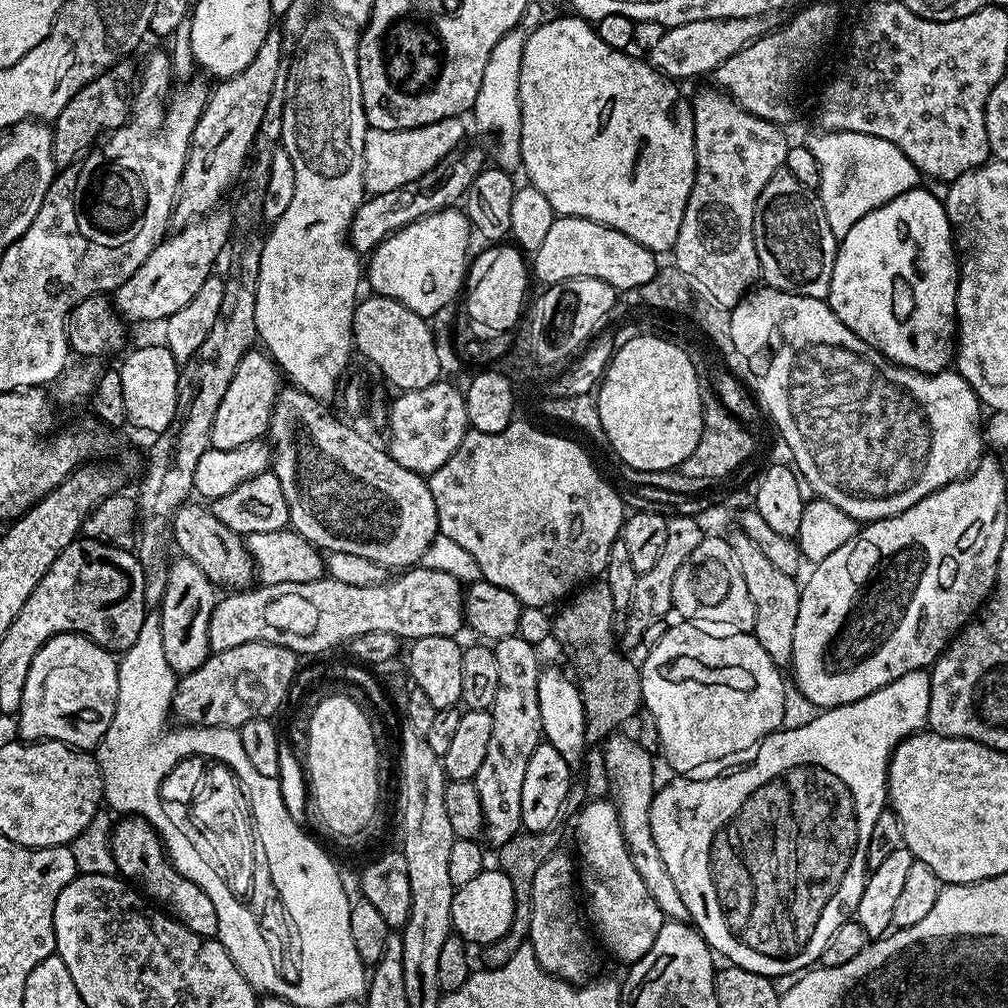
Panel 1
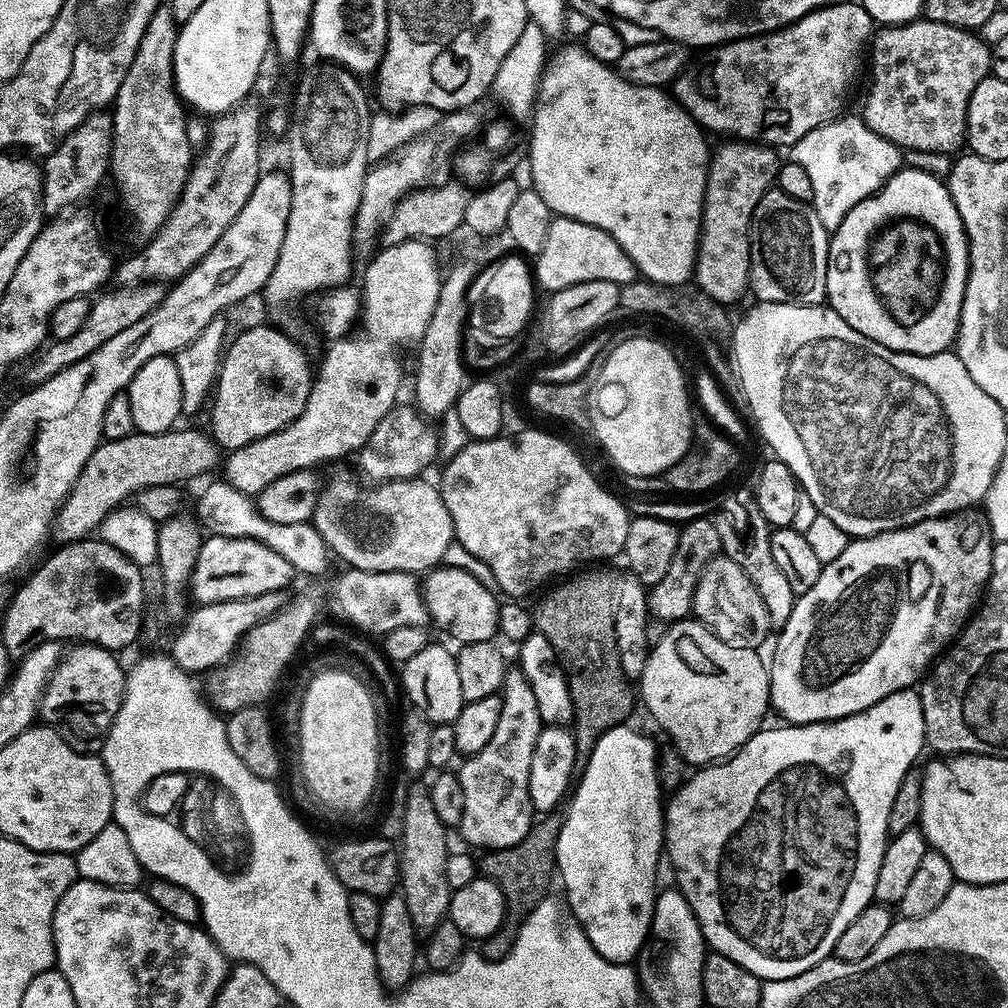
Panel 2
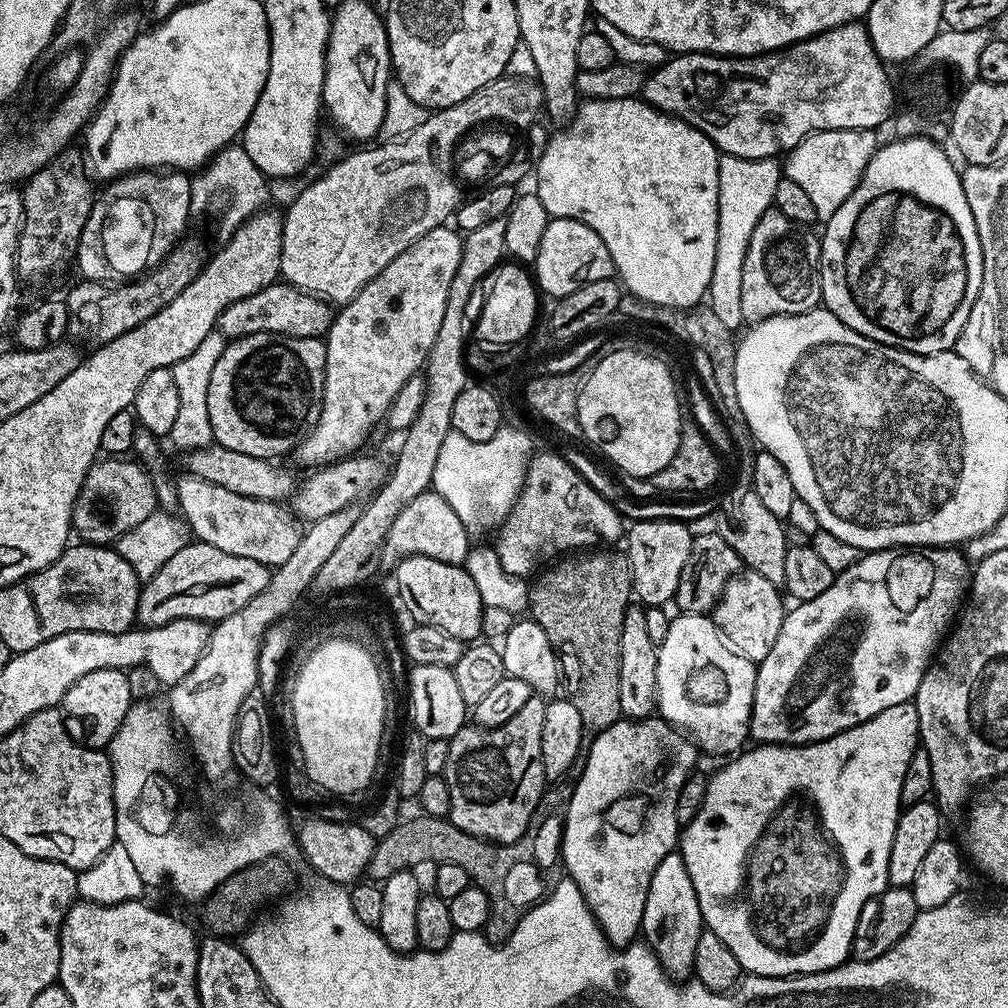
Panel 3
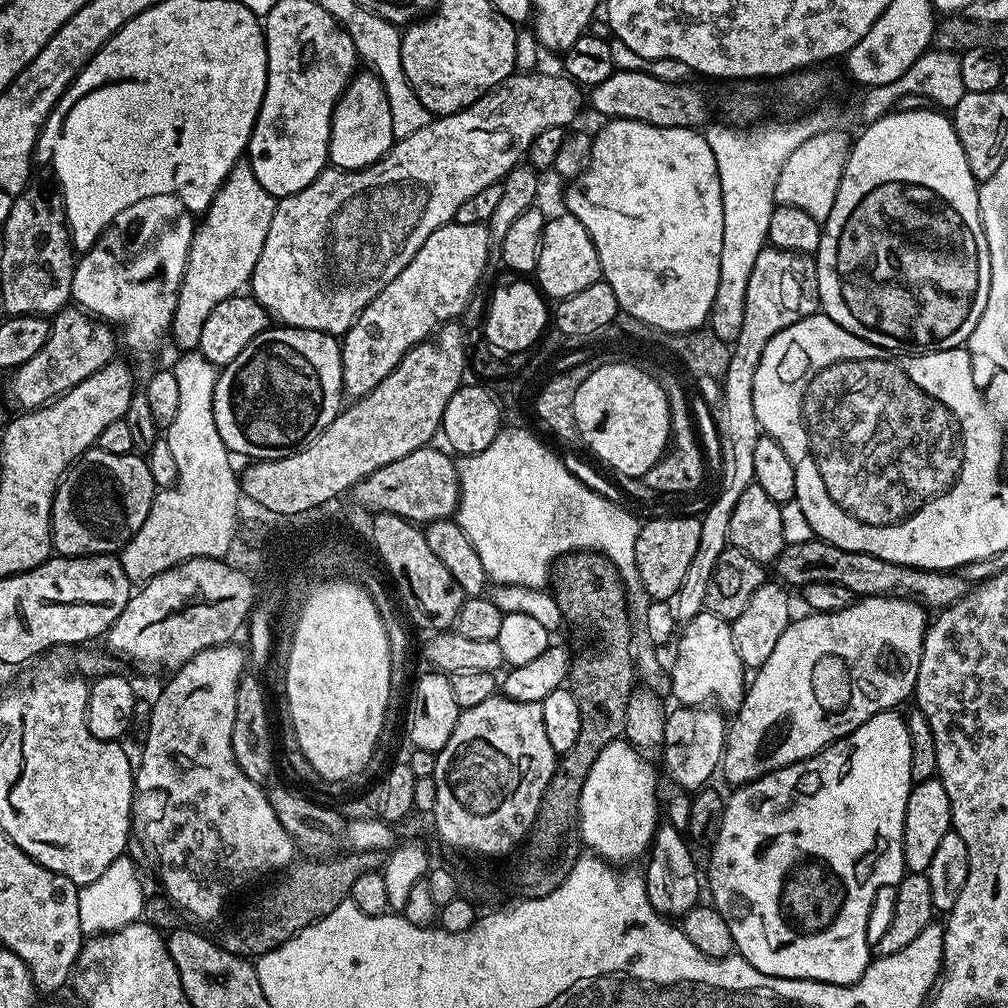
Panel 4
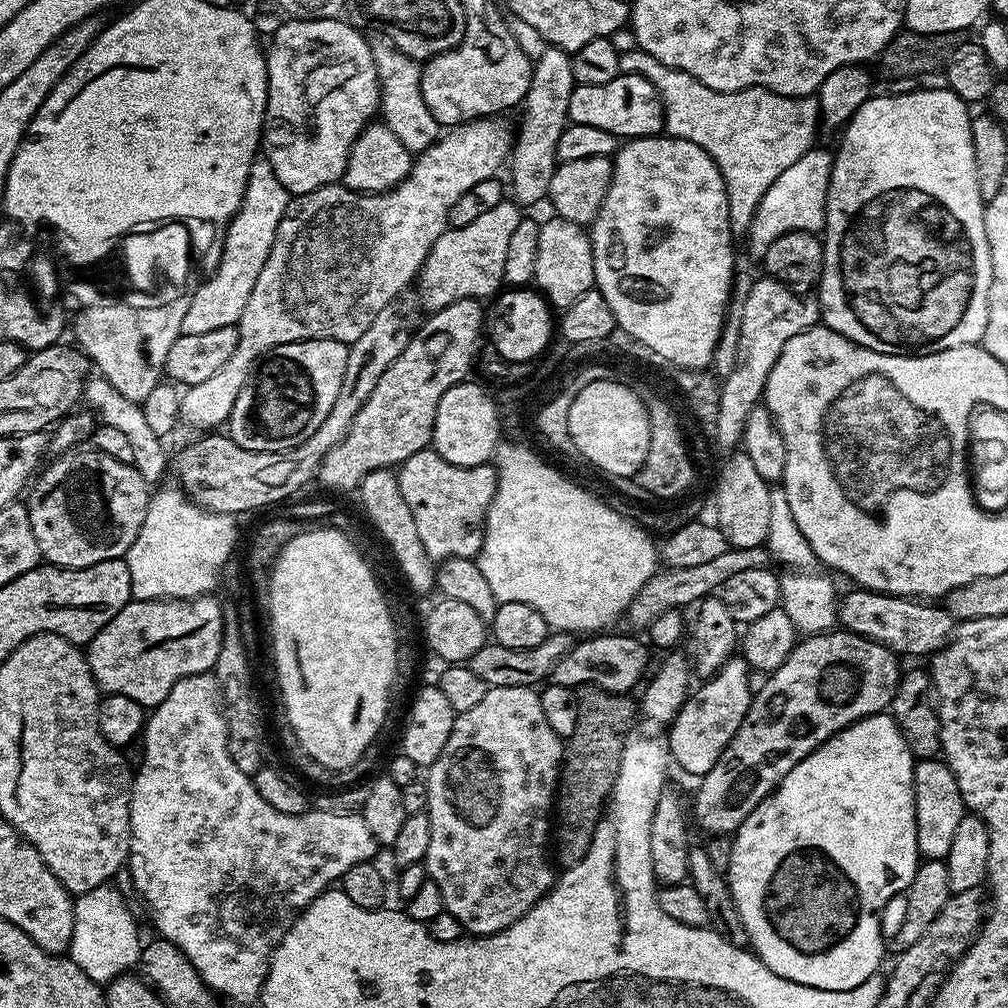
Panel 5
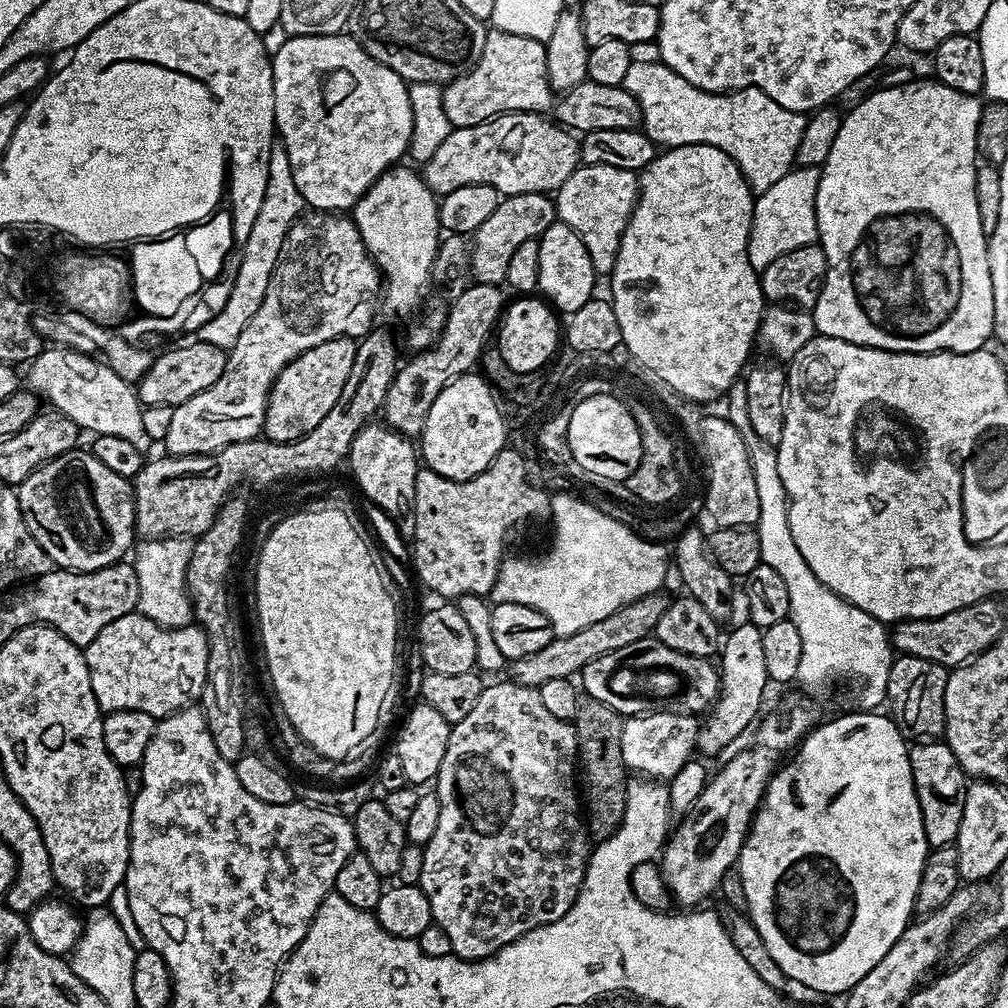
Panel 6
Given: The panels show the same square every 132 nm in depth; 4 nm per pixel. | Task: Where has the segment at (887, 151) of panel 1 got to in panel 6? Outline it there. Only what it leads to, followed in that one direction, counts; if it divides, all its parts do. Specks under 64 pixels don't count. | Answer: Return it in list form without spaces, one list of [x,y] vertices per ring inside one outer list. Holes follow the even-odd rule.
[[[794,166],[770,190],[759,193],[755,197],[756,205],[752,211],[752,225],[748,239],[748,257],[750,266],[756,272],[764,272],[774,258],[782,258],[782,254],[790,254],[790,250],[798,250],[798,246],[810,246],[817,243],[820,231],[816,217],[816,199],[818,198],[818,182],[820,168],[816,166]]]

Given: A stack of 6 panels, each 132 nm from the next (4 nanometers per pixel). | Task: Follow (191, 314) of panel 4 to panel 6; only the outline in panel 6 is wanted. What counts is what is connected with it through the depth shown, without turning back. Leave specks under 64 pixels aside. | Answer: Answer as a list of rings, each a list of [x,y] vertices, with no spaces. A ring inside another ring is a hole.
[[[279,138],[273,139],[266,198],[262,198],[262,207],[254,218],[254,227],[243,237],[244,253],[240,256],[236,277],[230,281],[230,298],[226,306],[222,306],[222,310],[218,310],[218,314],[214,314],[210,322],[206,322],[194,334],[199,343],[230,350],[234,342],[238,342],[238,334],[246,330],[246,322],[254,318],[258,306],[262,306],[262,298],[266,298],[266,286],[270,286],[270,274],[274,274],[274,262],[278,262],[278,253],[282,251],[282,242],[286,242],[286,234],[292,223],[300,219],[305,208],[302,194],[298,194],[298,185],[294,182],[294,173],[290,171],[290,158],[286,158],[286,146]]]

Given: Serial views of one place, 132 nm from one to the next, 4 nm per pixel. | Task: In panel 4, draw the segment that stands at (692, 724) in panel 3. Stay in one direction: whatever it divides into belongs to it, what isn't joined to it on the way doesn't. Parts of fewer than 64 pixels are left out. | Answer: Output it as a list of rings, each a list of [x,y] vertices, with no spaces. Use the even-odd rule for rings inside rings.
[[[702,611],[691,622],[683,625],[675,648],[676,661],[672,668],[670,664],[670,692],[680,699],[677,701],[684,706],[704,706],[712,702],[708,700],[717,700],[721,704],[717,705],[725,713],[736,713],[744,701],[746,669],[734,646],[731,623],[718,618],[713,612]]]

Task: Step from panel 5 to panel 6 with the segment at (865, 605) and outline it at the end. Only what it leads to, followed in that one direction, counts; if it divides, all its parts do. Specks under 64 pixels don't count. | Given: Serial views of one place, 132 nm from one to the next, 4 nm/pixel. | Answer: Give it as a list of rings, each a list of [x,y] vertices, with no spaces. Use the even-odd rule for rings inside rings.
[[[992,602],[971,604],[962,610],[950,610],[938,618],[918,618],[900,621],[893,627],[890,639],[893,649],[914,658],[926,658],[926,662],[938,662],[946,669],[956,668],[973,660],[983,652],[1002,631],[1000,620],[995,616]]]

